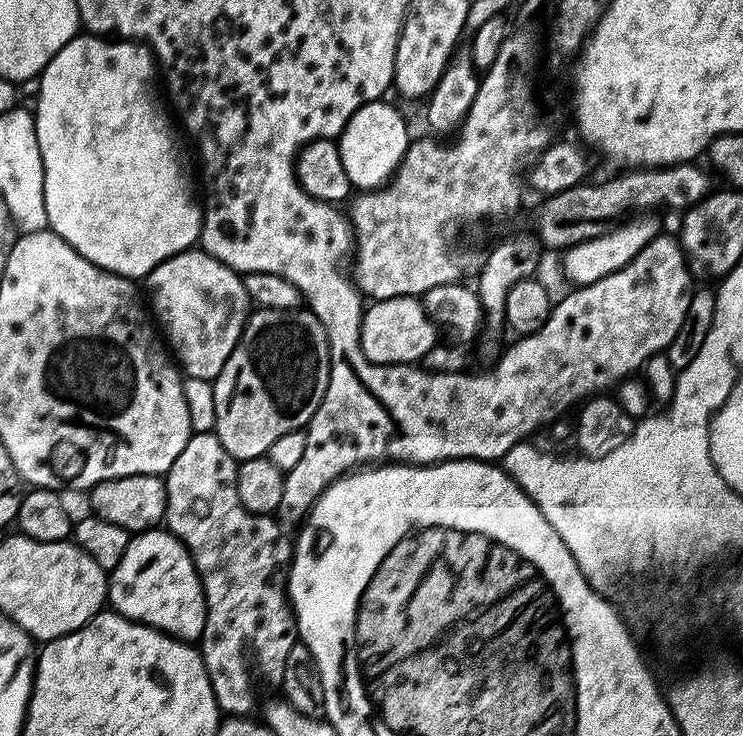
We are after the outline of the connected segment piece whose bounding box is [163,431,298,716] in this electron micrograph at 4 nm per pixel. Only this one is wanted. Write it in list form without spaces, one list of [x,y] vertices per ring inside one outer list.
[[[215,431],[193,432],[192,437],[186,442],[186,446],[182,446],[182,454],[178,454],[178,458],[174,458],[174,466],[170,466],[170,470],[163,477],[164,489],[166,490],[166,510],[164,511],[163,523],[166,525],[167,531],[177,536],[187,546],[196,567],[196,572],[200,576],[200,581],[204,587],[204,601],[208,607],[208,613],[206,614],[206,626],[202,630],[198,641],[200,655],[208,658],[211,657],[212,652],[212,656],[216,660],[233,660],[236,663],[236,668],[209,667],[208,677],[210,678],[210,686],[214,690],[214,698],[218,702],[221,713],[228,716],[248,716],[251,713],[251,708],[256,704],[256,688],[252,685],[252,672],[248,669],[248,656],[244,651],[249,648],[252,651],[253,658],[256,659],[257,666],[260,667],[261,674],[270,683],[279,685],[284,679],[286,658],[290,655],[292,647],[298,642],[298,633],[296,630],[296,618],[292,614],[291,604],[288,603],[288,566],[292,563],[293,541],[290,536],[283,532],[285,529],[279,519],[272,516],[259,516],[250,510],[246,510],[246,506],[242,506],[242,498],[238,498],[238,490],[236,489],[237,467],[238,462],[228,453],[226,446],[222,446],[222,442],[218,442]]]

